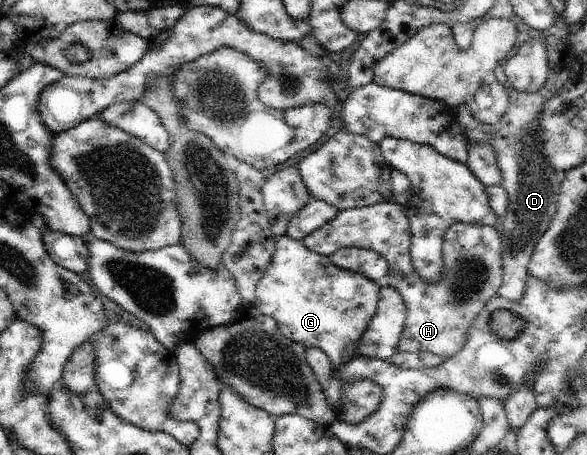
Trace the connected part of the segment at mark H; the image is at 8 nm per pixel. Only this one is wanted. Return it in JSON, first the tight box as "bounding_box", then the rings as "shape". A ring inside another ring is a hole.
{"bounding_box":[302,201,502,361],"shape":[[[395,201],[340,210],[334,219],[308,235],[302,244],[309,251],[328,258],[340,249],[352,247],[373,250],[382,255],[389,264],[389,271],[381,284],[396,289],[407,310],[398,351],[410,354],[427,352],[442,356],[446,361],[465,347],[470,327],[502,286],[501,232],[494,226],[476,223],[452,225],[441,243],[443,274],[438,282],[426,282],[412,266],[412,233],[405,211],[406,207]]]}

